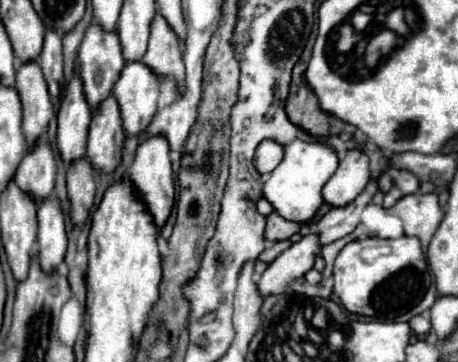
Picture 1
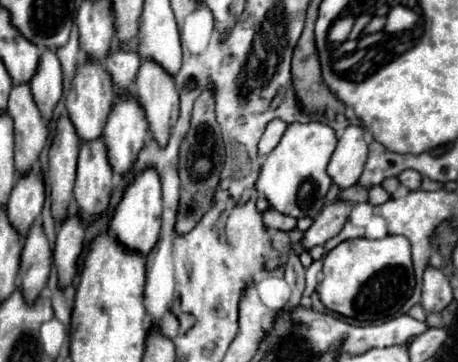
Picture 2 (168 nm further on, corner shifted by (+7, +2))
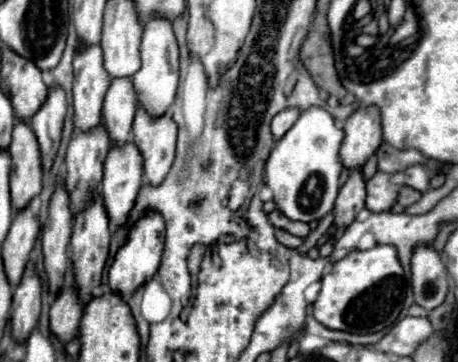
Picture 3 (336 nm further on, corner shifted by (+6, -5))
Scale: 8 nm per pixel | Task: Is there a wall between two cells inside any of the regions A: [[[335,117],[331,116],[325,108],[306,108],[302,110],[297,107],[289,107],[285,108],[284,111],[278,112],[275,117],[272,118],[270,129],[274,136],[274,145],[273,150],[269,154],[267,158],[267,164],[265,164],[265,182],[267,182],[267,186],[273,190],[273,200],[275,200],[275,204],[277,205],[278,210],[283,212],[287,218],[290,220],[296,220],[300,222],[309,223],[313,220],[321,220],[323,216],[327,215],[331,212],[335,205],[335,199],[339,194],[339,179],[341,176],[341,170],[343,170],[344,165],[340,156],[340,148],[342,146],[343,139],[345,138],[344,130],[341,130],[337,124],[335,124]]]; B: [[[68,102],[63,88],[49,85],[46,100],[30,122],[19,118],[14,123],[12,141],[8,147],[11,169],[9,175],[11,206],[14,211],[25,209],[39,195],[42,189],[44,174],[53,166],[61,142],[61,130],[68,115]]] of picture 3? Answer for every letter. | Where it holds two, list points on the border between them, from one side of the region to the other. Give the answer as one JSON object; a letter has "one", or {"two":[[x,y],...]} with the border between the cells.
{"A":{"two":[[302,111],[289,127],[275,142]]},"B":{"two":[[29,122],[38,144],[41,167],[44,173]]}}

